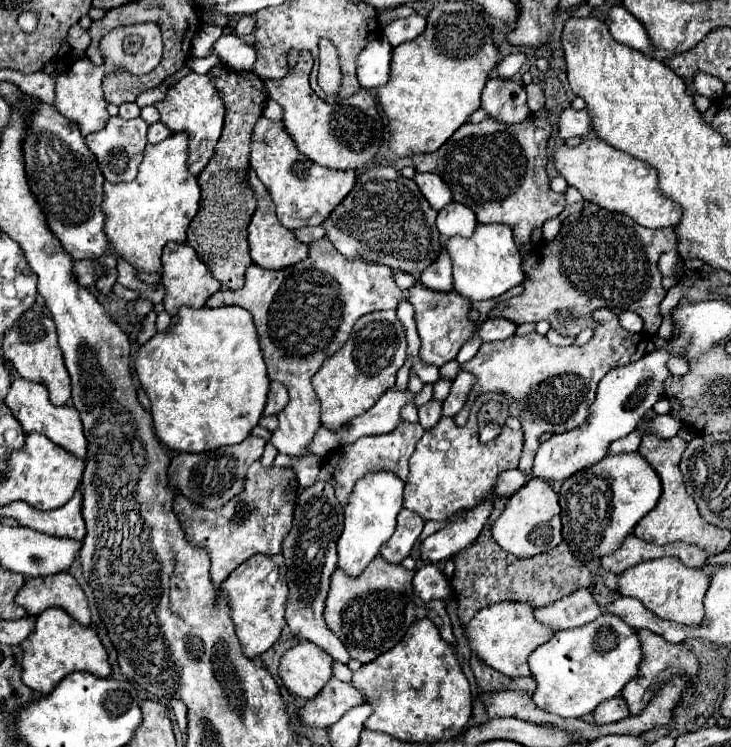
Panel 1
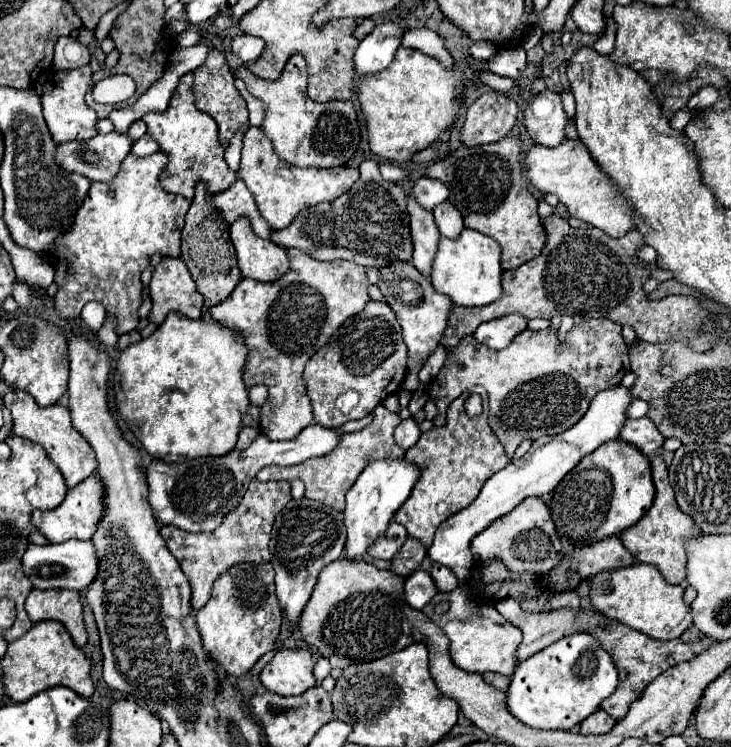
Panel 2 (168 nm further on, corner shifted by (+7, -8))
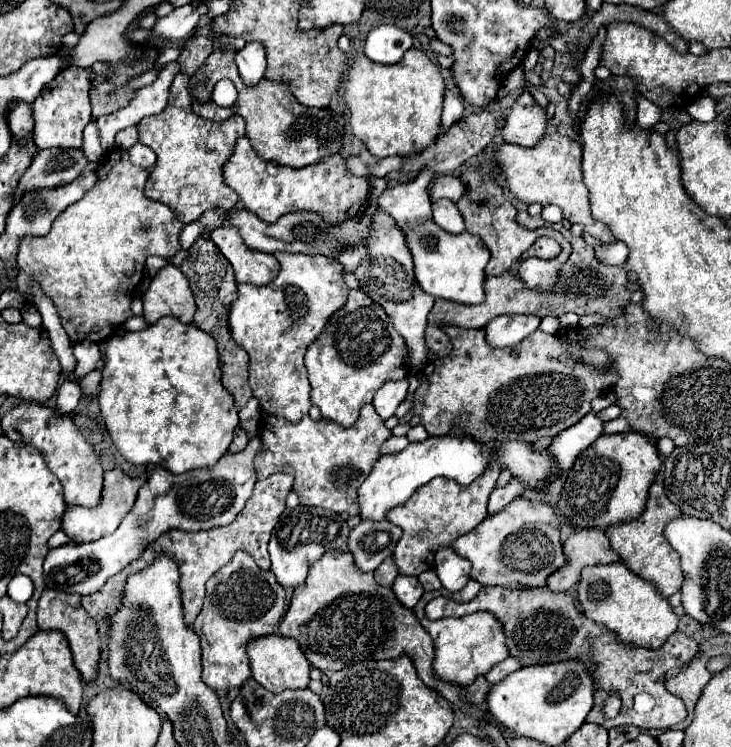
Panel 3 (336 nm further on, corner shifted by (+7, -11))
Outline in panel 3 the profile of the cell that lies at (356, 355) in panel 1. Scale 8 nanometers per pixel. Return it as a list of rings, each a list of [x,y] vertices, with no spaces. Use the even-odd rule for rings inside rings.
[[[349,289],[347,303],[329,319],[323,333],[307,347],[305,367],[307,367],[307,375],[309,375],[309,383],[311,383],[311,403],[321,409],[321,415],[325,419],[331,419],[343,427],[351,427],[359,417],[359,409],[365,403],[373,401],[375,391],[385,381],[407,377],[409,349],[407,349],[405,339],[395,331],[391,319],[387,319],[387,313],[383,311],[383,307],[379,307],[363,291]]]

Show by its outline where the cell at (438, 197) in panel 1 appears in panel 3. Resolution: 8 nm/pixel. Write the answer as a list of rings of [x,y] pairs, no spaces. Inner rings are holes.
[[[441,175],[431,185],[431,201],[435,201],[435,199],[451,199],[453,203],[457,203],[463,197],[465,189],[467,187],[465,187],[465,183],[459,177]]]

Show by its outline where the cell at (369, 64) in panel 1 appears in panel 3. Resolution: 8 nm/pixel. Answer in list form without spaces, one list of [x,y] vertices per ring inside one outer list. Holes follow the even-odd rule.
[[[379,25],[369,31],[365,41],[365,55],[383,65],[395,65],[403,59],[403,53],[411,49],[413,39],[407,31],[395,25]]]

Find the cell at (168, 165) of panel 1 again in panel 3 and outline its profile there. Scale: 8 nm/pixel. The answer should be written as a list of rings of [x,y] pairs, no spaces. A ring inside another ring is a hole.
[[[111,149],[105,153],[105,157],[97,163],[97,183],[79,199],[79,203],[73,203],[55,219],[51,231],[43,237],[27,237],[21,239],[17,263],[21,269],[21,275],[17,277],[17,291],[25,295],[27,301],[31,301],[31,281],[37,281],[47,293],[47,297],[53,301],[61,325],[65,333],[71,337],[73,343],[81,343],[87,339],[93,341],[107,341],[113,331],[125,323],[131,313],[131,297],[133,289],[139,285],[143,277],[143,261],[149,255],[165,255],[165,259],[177,255],[179,245],[179,231],[183,229],[183,223],[175,219],[173,211],[157,201],[151,201],[143,195],[143,187],[149,173],[129,161],[127,149]]]

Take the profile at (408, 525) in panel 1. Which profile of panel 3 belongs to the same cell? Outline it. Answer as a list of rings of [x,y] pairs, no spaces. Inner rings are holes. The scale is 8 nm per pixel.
[[[361,519],[361,523],[349,531],[347,551],[361,571],[375,571],[387,557],[391,557],[399,539],[401,529],[391,521],[383,519],[373,523]]]

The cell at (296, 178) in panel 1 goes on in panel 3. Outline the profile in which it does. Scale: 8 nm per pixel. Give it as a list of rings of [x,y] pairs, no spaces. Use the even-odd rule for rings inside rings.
[[[247,137],[237,139],[231,157],[223,165],[223,179],[231,189],[237,191],[245,207],[267,223],[275,223],[281,215],[291,211],[315,211],[327,223],[341,223],[343,219],[355,217],[351,211],[355,207],[363,207],[369,195],[367,179],[351,175],[345,169],[341,155],[331,155],[331,159],[301,169],[291,169],[259,159]]]

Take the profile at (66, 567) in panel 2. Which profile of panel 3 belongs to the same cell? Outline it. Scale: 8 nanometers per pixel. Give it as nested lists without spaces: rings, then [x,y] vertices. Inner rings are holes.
[[[253,437],[241,453],[225,453],[215,467],[193,469],[175,475],[163,467],[155,467],[149,473],[147,483],[139,489],[133,509],[123,517],[119,529],[107,537],[81,545],[63,545],[51,549],[45,557],[45,581],[55,591],[89,595],[101,589],[101,585],[127,567],[141,555],[161,533],[169,529],[181,531],[207,531],[219,525],[229,525],[251,497],[257,481],[253,459],[261,449],[259,437]]]

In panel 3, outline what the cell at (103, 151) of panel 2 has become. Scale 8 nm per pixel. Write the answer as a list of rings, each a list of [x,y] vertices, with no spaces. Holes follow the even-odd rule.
[[[43,149],[33,157],[33,163],[19,177],[13,203],[23,191],[39,191],[39,187],[59,187],[71,183],[87,165],[81,149]]]

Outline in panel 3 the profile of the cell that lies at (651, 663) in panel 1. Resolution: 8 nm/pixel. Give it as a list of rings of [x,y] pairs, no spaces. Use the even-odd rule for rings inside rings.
[[[481,587],[477,597],[471,599],[469,603],[457,603],[453,599],[447,599],[447,597],[435,597],[433,601],[427,603],[427,617],[429,619],[443,619],[443,615],[469,615],[469,613],[475,613],[475,611],[489,611],[493,613],[501,623],[503,623],[503,629],[505,629],[505,635],[507,635],[507,649],[509,649],[509,657],[515,657],[521,667],[527,667],[527,665],[543,665],[543,663],[559,663],[559,661],[571,661],[571,659],[579,659],[583,663],[589,663],[591,659],[591,677],[595,679],[595,705],[593,709],[589,711],[587,715],[587,723],[597,723],[601,727],[610,730],[611,727],[619,727],[619,725],[635,725],[635,727],[641,727],[641,729],[671,729],[673,725],[681,723],[685,717],[687,717],[687,711],[685,705],[681,699],[671,695],[665,687],[663,687],[663,677],[665,673],[671,669],[671,667],[681,667],[685,663],[689,663],[695,653],[697,653],[697,641],[693,637],[687,637],[685,633],[681,631],[675,631],[665,643],[663,647],[659,649],[645,649],[645,647],[637,647],[637,645],[627,645],[623,641],[619,641],[619,637],[611,631],[607,631],[605,627],[597,625],[595,621],[587,619],[579,607],[577,607],[577,601],[569,595],[569,593],[553,593],[549,591],[547,587],[539,587],[539,589],[507,589],[507,587]],[[615,689],[619,691],[619,697],[623,699],[623,707],[617,715],[617,719],[603,719],[601,715],[601,705],[607,697],[607,693]],[[637,693],[649,693],[657,703],[653,707],[653,711],[649,713],[635,713],[633,709],[633,697]]]

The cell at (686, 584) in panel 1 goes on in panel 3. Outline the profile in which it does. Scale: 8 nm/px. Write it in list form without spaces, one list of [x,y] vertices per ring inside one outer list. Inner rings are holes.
[[[621,561],[585,567],[577,585],[577,599],[589,619],[607,627],[609,631],[615,631],[625,643],[635,643],[639,647],[661,647],[679,623],[679,617],[673,613],[669,601],[661,595],[655,595],[651,583],[631,573]]]

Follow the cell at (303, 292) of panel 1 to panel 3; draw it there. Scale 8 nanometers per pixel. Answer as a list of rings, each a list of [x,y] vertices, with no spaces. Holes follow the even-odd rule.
[[[279,251],[277,261],[281,269],[269,285],[239,285],[239,297],[229,311],[229,325],[233,339],[249,353],[249,385],[261,409],[297,423],[311,405],[303,365],[305,349],[325,329],[327,319],[345,305],[349,289],[341,277],[343,267],[335,259]]]

